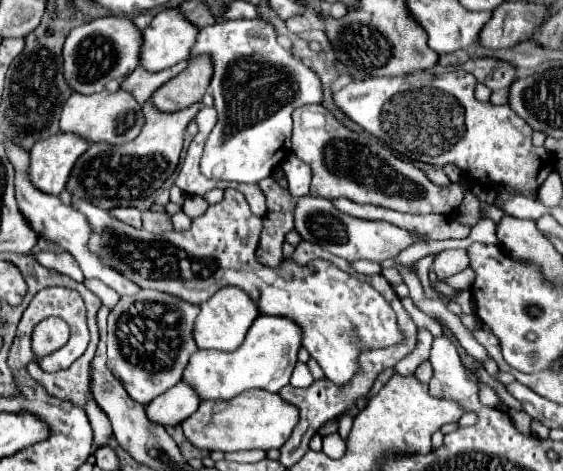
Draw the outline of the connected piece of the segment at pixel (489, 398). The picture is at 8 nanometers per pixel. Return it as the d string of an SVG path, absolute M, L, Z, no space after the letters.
M480 382L480 404L494 408L494 406L498 406L498 402L500 402L500 398L496 396L496 392Z

